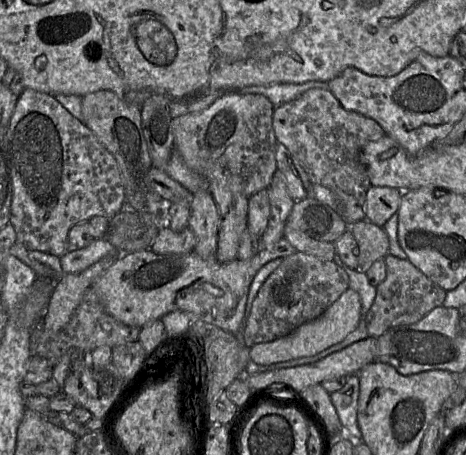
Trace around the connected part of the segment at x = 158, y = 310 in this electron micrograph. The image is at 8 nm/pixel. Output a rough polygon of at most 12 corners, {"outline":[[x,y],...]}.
{"outline":[[295,253],[246,261],[122,254],[93,284],[116,321],[181,311],[241,332],[250,284]]}

